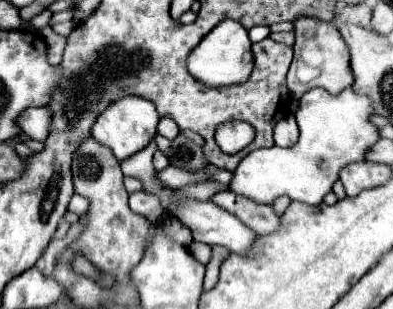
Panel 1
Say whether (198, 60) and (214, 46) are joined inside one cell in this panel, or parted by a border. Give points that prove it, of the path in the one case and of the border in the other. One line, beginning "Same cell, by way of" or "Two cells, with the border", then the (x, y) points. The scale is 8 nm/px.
Same cell, by way of (206, 55)

